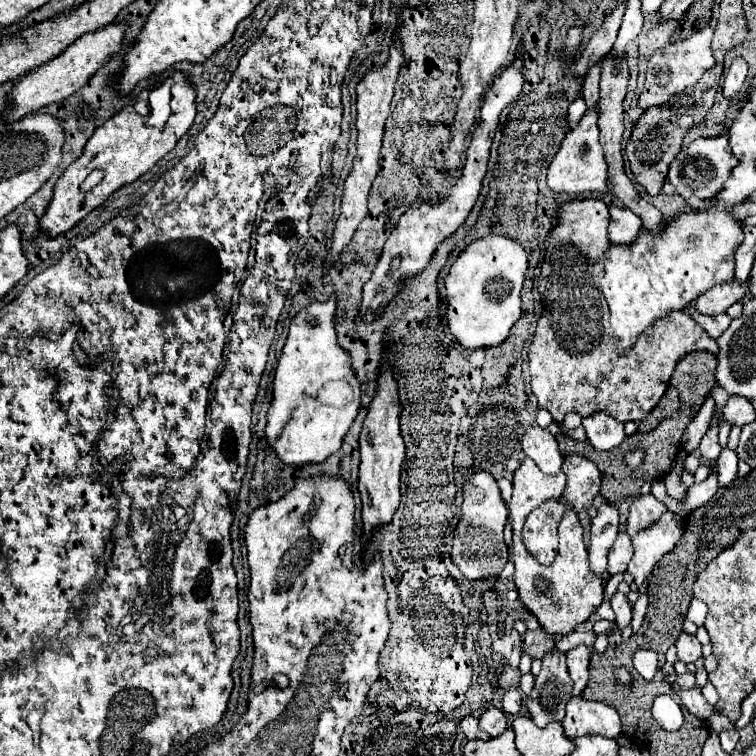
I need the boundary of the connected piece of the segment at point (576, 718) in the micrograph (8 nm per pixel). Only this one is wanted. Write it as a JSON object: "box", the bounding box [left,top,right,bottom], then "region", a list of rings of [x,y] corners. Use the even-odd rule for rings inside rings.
{"box":[563,696,623,738],"region":[[[573,696],[567,702],[567,714],[563,718],[565,734],[571,738],[585,734],[599,734],[617,738],[623,730],[617,710],[605,702],[591,702],[581,696]]]}

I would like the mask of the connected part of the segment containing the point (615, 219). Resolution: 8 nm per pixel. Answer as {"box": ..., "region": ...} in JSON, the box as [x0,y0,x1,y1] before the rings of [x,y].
{"box":[609,206,643,246],"region":[[[609,206],[609,214],[611,214],[609,240],[623,246],[633,244],[643,228],[639,216],[627,208],[617,208],[617,206]]]}

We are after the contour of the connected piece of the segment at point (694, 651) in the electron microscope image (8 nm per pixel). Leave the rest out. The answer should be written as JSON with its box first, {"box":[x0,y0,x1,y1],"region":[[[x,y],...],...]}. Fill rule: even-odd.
{"box":[675,630,701,664],"region":[[[685,630],[679,634],[675,646],[677,646],[679,660],[685,662],[685,664],[695,662],[697,658],[701,658],[701,644],[699,644],[699,640],[693,634],[687,634]]]}

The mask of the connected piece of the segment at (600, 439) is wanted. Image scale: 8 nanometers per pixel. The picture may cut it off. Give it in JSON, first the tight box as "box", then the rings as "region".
{"box":[583,410,625,450],"region":[[[599,410],[595,414],[591,414],[589,418],[583,418],[583,428],[587,432],[589,442],[597,448],[597,450],[613,450],[615,446],[619,446],[625,438],[623,432],[623,422],[615,420],[611,414],[607,414],[605,410]]]}

